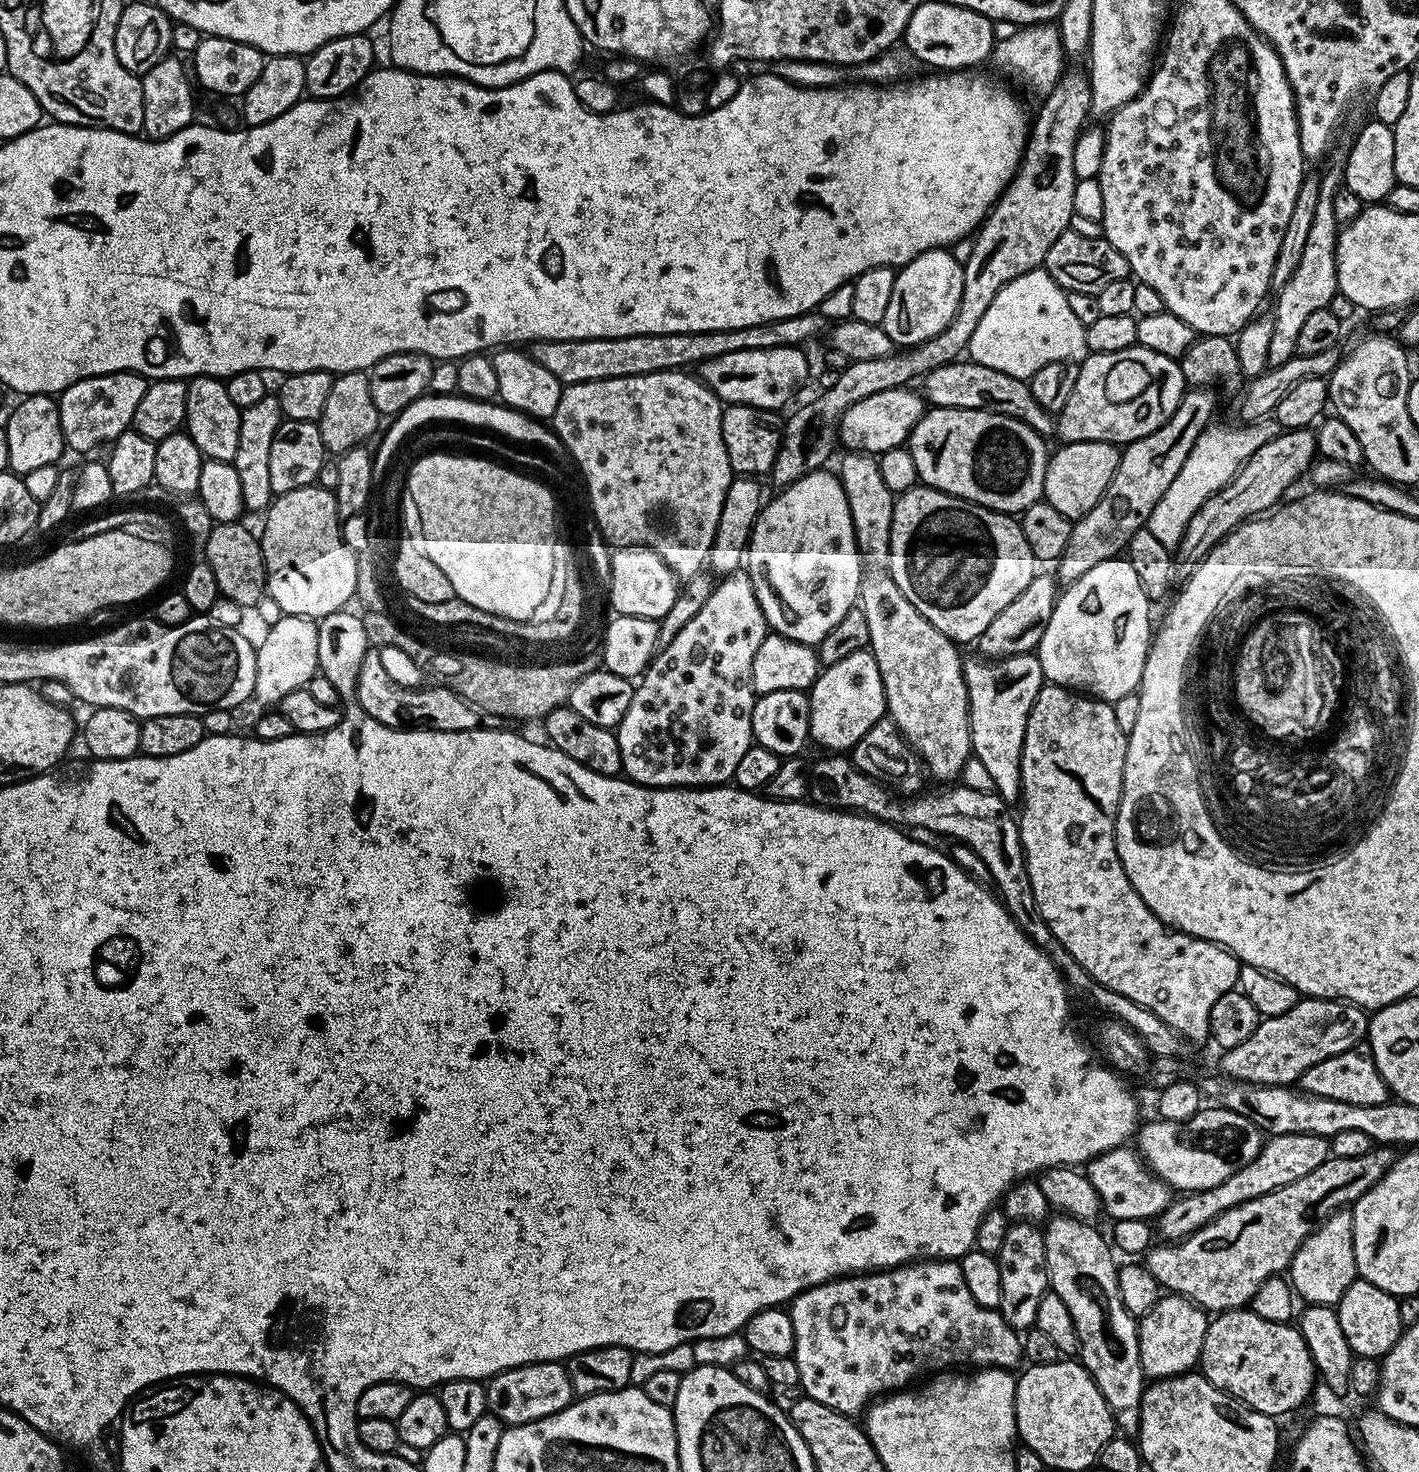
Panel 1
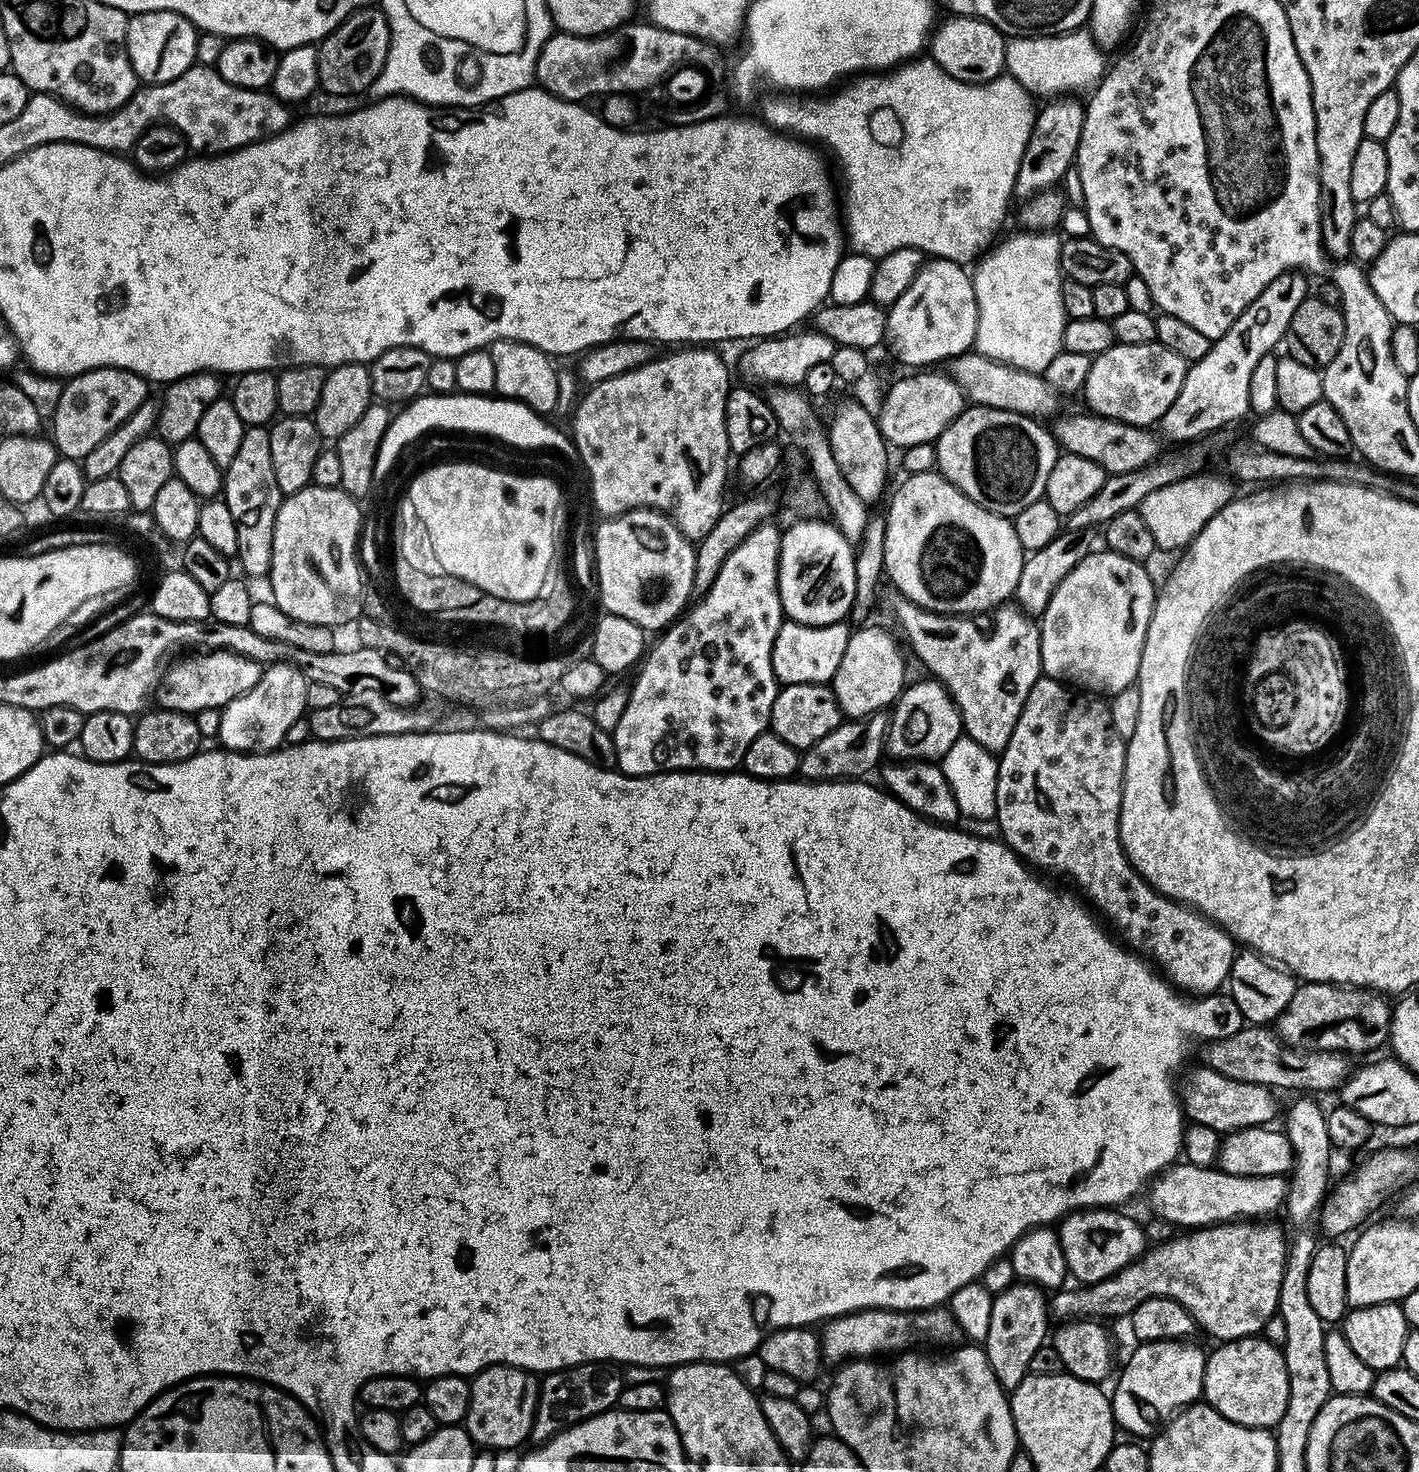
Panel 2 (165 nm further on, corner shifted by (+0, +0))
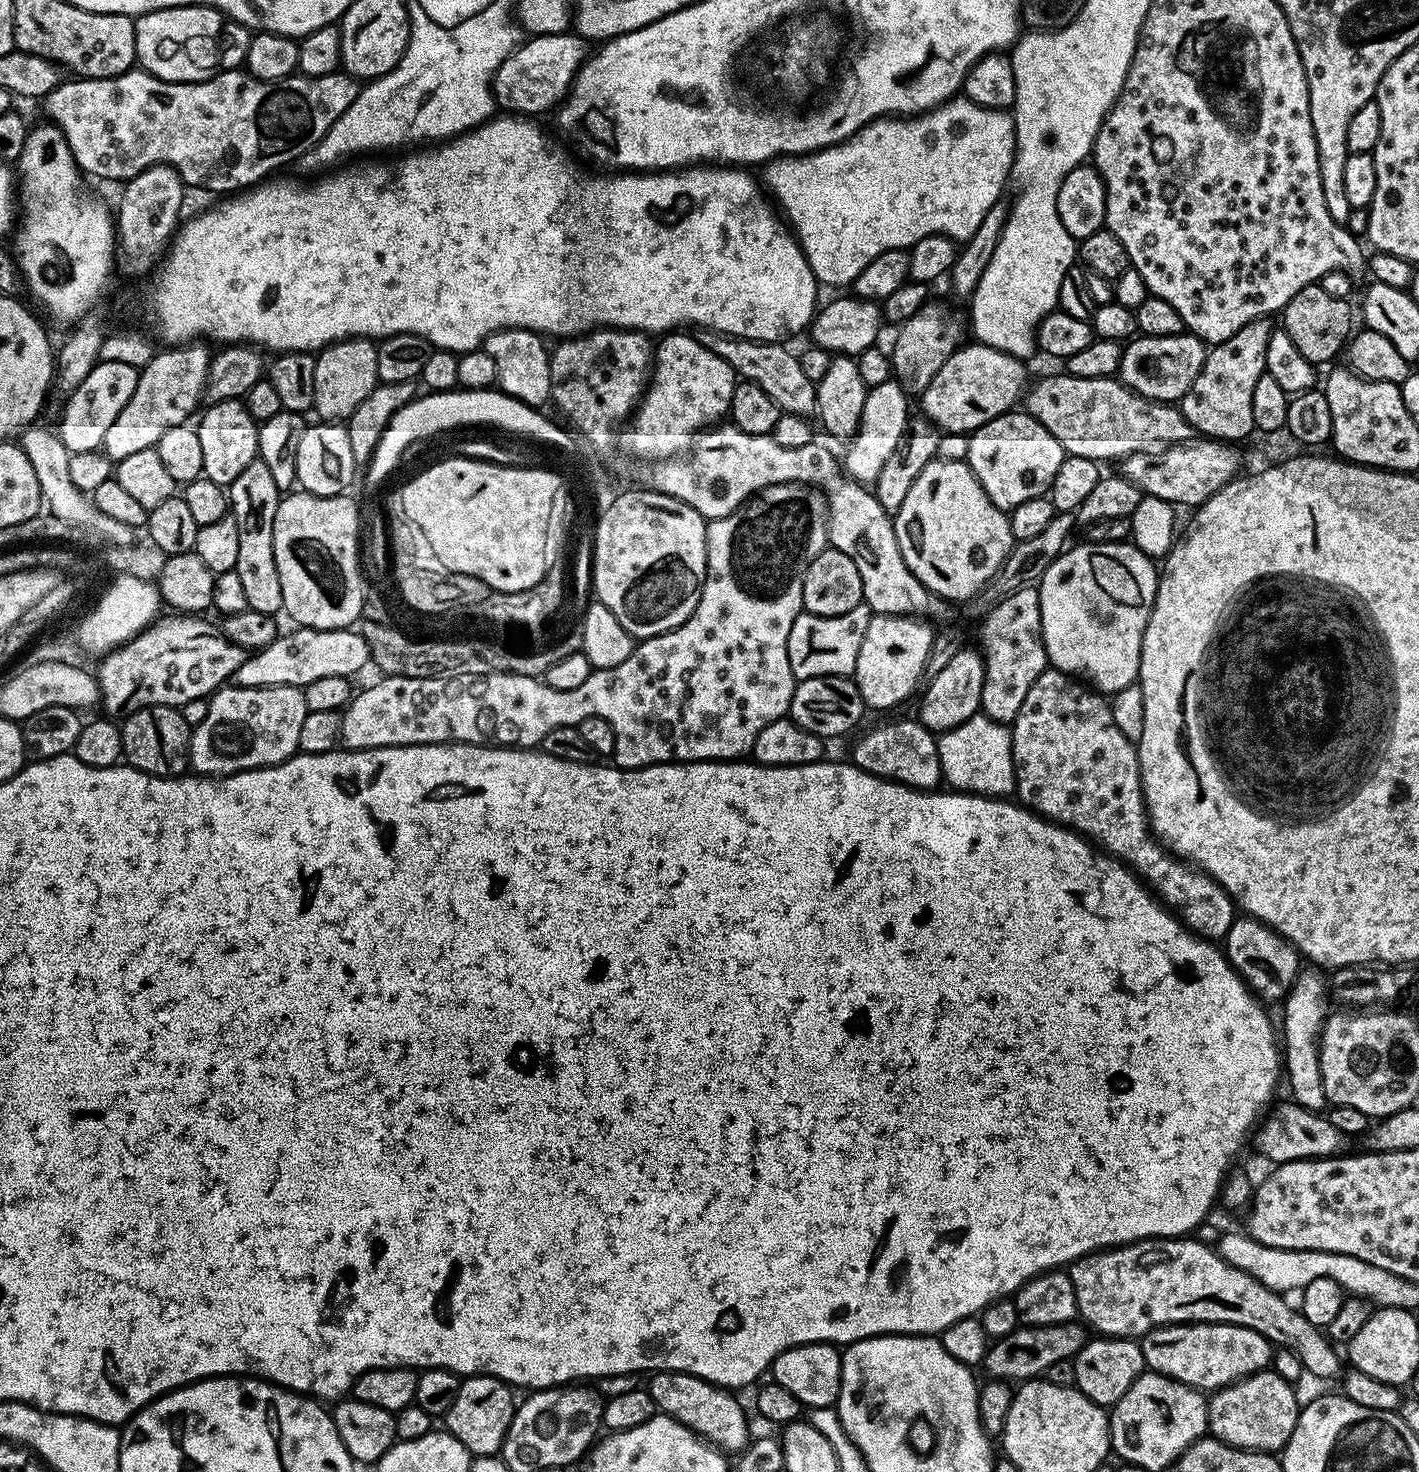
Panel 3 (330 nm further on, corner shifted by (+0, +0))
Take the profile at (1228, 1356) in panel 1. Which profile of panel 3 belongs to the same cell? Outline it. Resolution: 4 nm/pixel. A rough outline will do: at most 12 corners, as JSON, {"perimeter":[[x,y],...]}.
{"perimeter":[[1274,1370],[1207,1397],[1208,1432],[1279,1453],[1301,1401]]}

